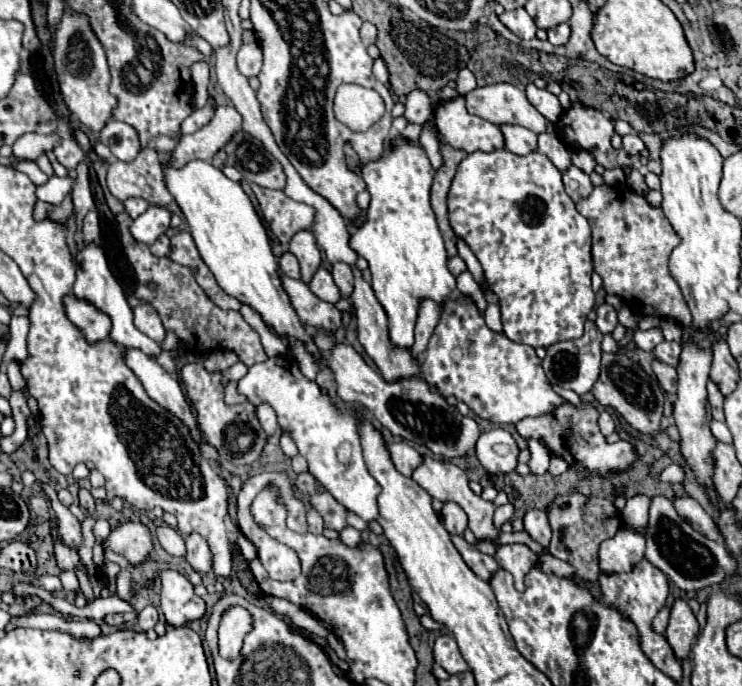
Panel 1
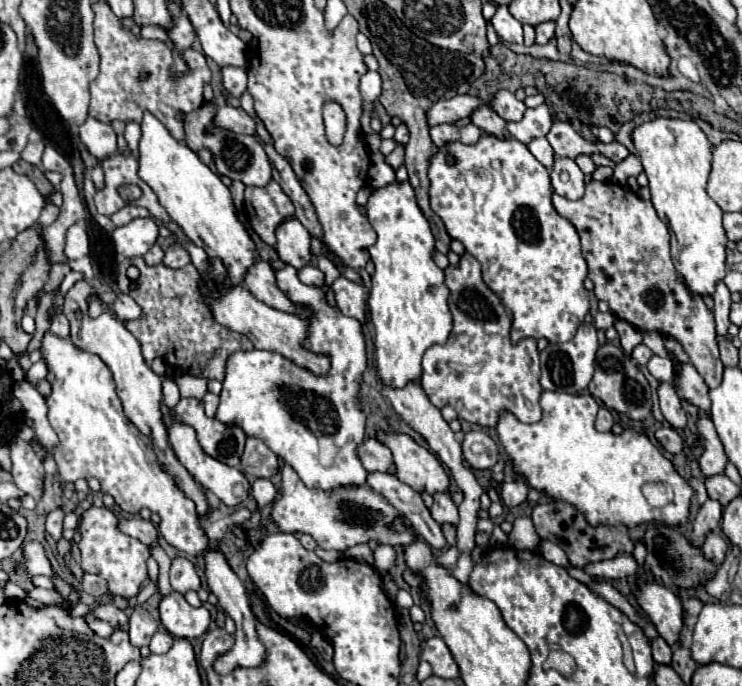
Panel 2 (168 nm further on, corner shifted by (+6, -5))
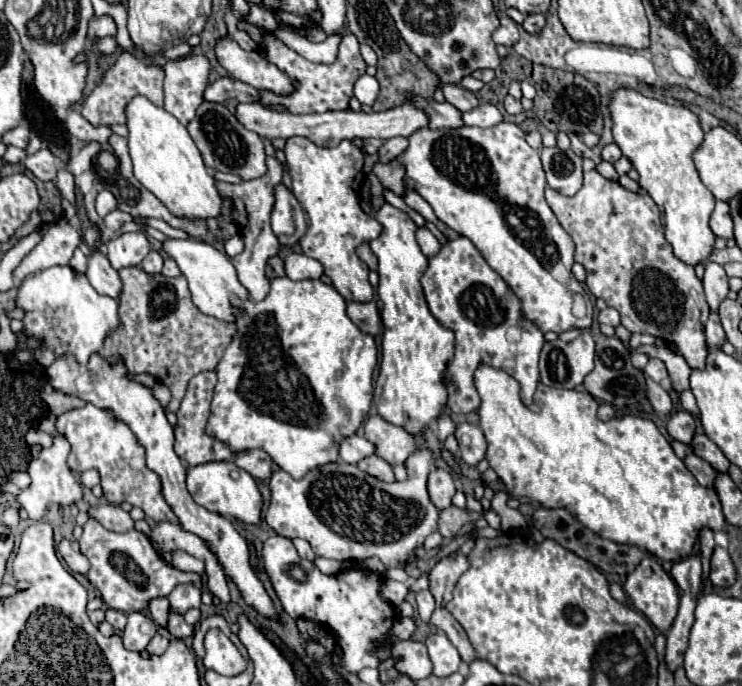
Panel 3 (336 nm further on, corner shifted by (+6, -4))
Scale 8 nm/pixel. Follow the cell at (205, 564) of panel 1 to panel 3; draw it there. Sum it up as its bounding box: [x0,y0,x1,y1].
[168,585,202,615]

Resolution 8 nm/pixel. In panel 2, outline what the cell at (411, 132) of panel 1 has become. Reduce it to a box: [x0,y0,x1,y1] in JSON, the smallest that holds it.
[386,144,404,170]

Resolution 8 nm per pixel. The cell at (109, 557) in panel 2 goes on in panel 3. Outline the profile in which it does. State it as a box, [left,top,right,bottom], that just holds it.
[78,519,204,613]

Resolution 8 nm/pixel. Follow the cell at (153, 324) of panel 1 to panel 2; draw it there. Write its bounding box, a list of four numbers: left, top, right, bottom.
[112,294,144,320]

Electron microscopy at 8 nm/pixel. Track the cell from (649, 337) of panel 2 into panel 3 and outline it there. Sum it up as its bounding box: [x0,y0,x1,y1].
[636,345,692,393]

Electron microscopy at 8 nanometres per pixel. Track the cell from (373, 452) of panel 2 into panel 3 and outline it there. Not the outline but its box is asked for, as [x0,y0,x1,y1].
[340,435,374,465]

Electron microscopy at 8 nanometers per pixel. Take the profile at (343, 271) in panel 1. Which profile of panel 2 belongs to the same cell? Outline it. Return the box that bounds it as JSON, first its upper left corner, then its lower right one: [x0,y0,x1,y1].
[330,276,368,322]

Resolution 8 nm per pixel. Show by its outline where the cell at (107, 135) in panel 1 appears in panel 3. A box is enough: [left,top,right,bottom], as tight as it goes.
[64,109,112,145]

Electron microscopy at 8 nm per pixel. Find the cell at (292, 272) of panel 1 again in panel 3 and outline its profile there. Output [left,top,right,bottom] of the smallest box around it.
[206,277,378,479]

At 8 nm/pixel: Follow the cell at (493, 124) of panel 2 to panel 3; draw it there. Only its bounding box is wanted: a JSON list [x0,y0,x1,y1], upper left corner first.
[440,83,478,111]

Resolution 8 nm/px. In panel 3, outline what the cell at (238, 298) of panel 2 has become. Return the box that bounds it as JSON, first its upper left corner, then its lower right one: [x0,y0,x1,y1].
[162,239,248,321]

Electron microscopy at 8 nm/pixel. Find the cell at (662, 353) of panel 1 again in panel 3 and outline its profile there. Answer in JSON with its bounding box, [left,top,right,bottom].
[644,359,668,383]

